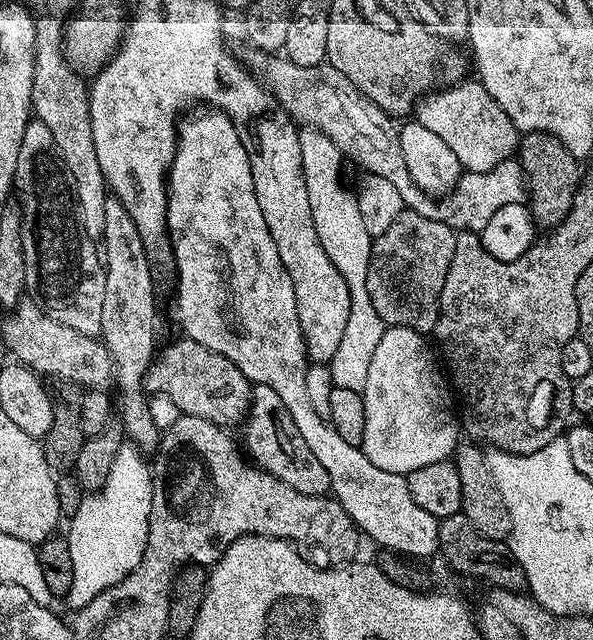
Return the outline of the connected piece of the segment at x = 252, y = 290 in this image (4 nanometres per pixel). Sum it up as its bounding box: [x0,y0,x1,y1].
[166,110,438,558]

